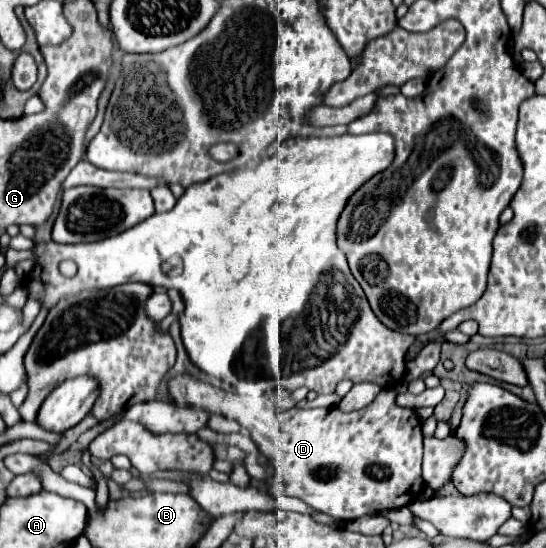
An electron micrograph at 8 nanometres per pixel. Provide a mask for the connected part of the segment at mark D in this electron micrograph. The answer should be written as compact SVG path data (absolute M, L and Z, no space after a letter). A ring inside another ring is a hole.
M186 373L170 379L168 395L174 401L174 405L200 407L208 413L216 413L216 415L222 415L226 419L234 419L236 423L240 423L248 431L248 435L252 437L252 441L256 443L260 453L268 459L274 469L278 469L275 474L284 479L286 495L298 497L304 503L312 505L314 509L318 509L326 515L332 515L336 519L342 519L346 523L346 521L354 521L354 519L370 515L370 513L406 507L424 489L422 421L420 421L416 409L396 405L394 389L382 389L378 393L378 397L368 407L364 407L360 411L350 411L350 413L344 413L338 407L328 407L328 409L292 407L288 411L278 411L276 403L265 397L266 392L278 387L278 383L272 379L238 379L236 385L230 385L228 381L222 381L208 373L204 373L204 375L210 377L208 383L202 383L200 379L186 375ZM257 395L263 396L260 401L258 401Z

